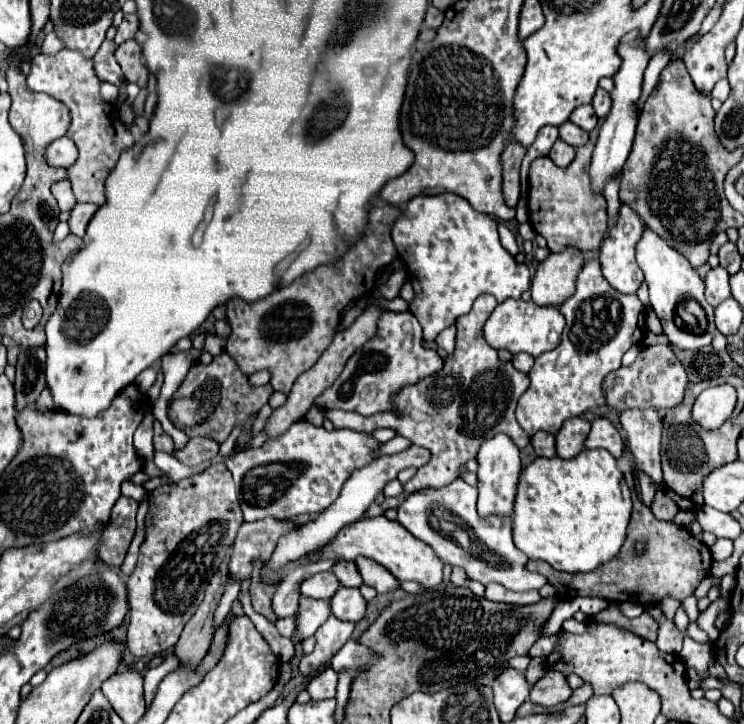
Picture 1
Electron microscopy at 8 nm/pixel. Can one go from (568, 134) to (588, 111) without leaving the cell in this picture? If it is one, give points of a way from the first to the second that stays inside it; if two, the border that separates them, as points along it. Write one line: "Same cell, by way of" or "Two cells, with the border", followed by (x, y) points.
Two cells, with the border (569, 121), (573, 122), (576, 126), (579, 126), (580, 128), (587, 130), (589, 133)

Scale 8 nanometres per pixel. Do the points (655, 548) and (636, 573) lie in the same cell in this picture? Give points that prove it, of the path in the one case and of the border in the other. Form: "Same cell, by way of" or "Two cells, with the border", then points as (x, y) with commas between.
Same cell, by way of (644, 561)

